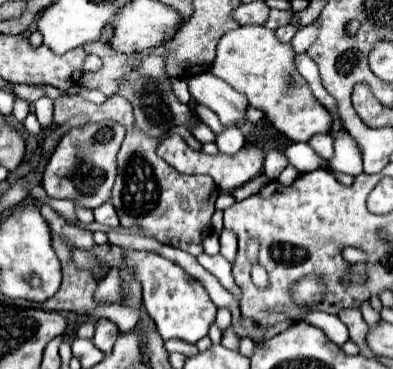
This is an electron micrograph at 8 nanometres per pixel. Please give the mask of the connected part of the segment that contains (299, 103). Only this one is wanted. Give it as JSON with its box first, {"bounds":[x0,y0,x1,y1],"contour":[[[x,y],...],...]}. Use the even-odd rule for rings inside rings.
{"bounds":[215,25,331,141],"contour":[[[243,25],[221,37],[215,57],[215,75],[229,83],[233,89],[247,95],[249,105],[261,107],[285,137],[291,141],[307,141],[313,135],[327,134],[331,127],[331,115],[313,97],[307,81],[293,65],[293,47],[275,39],[275,31],[259,25]]]}

